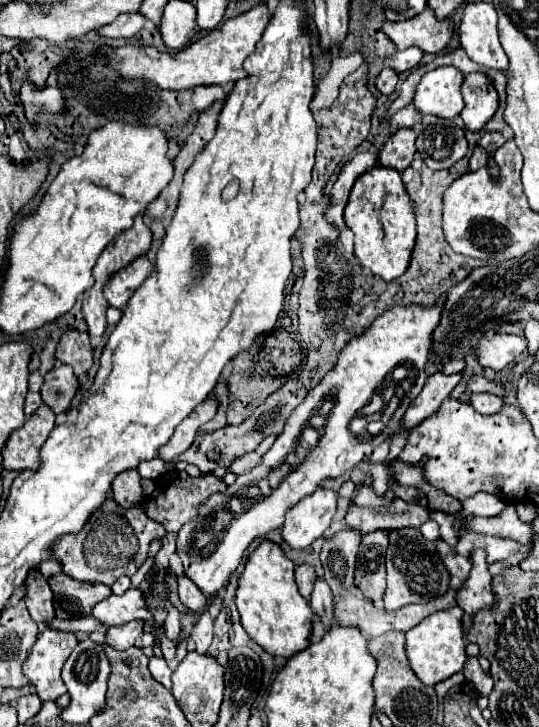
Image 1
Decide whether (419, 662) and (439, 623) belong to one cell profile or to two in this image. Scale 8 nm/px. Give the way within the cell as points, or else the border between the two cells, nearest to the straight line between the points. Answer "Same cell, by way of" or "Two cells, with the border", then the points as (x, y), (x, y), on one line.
Same cell, by way of (427, 640)

